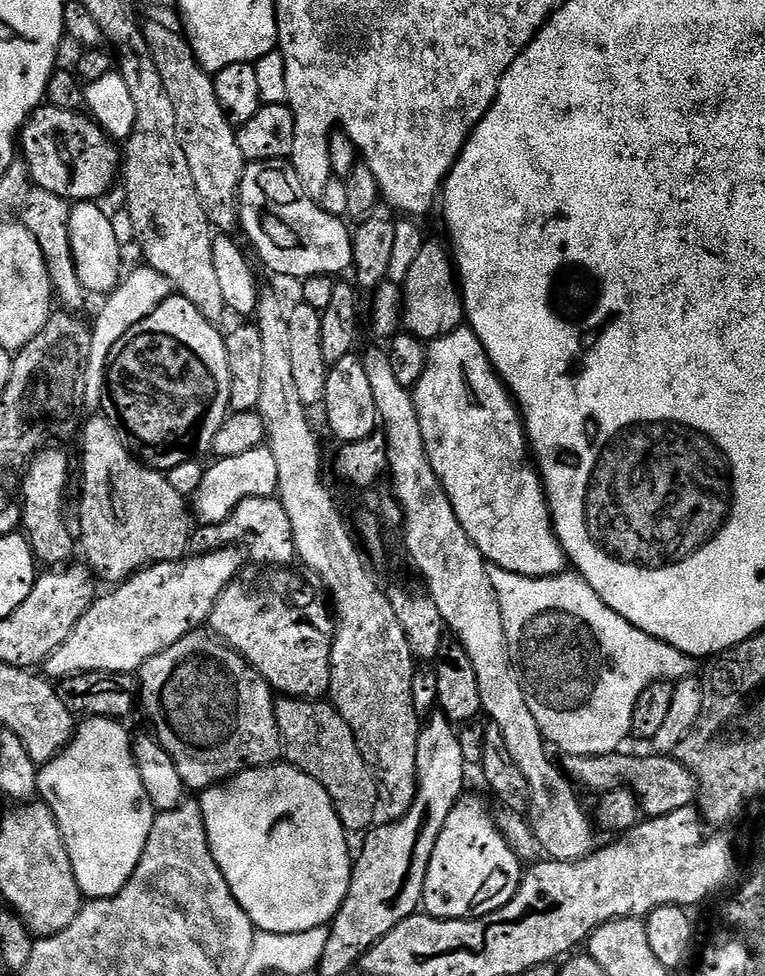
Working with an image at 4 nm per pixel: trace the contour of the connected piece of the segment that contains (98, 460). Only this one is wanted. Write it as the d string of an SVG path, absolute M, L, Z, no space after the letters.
M103 414L89 415L83 421L79 440L84 451L80 460L84 481L80 484L78 548L84 551L83 559L93 573L108 586L115 586L149 564L189 555L194 531L190 508L186 497L170 486L167 475L140 463Z

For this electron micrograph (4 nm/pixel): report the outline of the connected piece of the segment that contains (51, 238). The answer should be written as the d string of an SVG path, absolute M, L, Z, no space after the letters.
M33 187L22 205L22 222L38 238L38 246L42 246L42 254L46 258L46 266L50 270L52 290L59 307L73 314L83 313L86 293L82 282L78 282L78 270L74 266L74 254L70 246L70 214L69 201L58 198L58 194L50 194L44 188Z

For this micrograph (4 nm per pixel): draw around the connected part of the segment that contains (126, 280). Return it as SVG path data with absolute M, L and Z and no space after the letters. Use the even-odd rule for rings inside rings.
M139 266L132 273L125 275L120 284L114 291L107 293L104 305L100 308L100 313L96 316L94 323L94 336L97 341L104 340L104 348L108 353L104 353L100 346L93 347L90 358L88 359L88 369L86 370L86 394L84 395L84 406L88 410L96 410L101 407L102 401L106 395L106 365L109 363L109 354L115 353L116 343L142 318L146 318L162 302L166 302L168 297L173 295L174 289L171 282L158 270L147 266Z

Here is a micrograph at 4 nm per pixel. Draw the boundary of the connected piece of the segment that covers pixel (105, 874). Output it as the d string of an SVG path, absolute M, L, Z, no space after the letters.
M100 716L85 719L83 723L85 724L81 728L79 725L75 729L71 742L60 751L60 754L55 756L49 764L43 765L39 769L36 791L39 799L47 804L48 809L54 814L54 818L62 830L62 838L66 842L66 850L70 854L70 866L74 866L74 878L78 878L78 886L81 893L88 900L105 900L114 894L118 894L118 890L122 890L122 886L126 886L126 882L130 882L130 874L134 874L134 870L142 858L142 850L146 850L146 838L150 838L150 830L154 826L158 813L153 808L150 798L146 794L146 786L142 786L142 774L138 774L136 756L132 752L134 740L131 735L128 737L127 730L122 726L123 723L119 719L108 719Z

